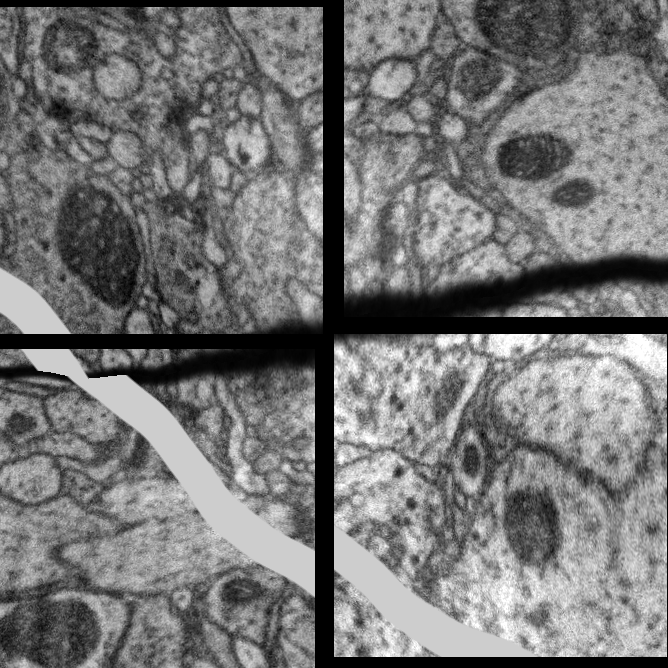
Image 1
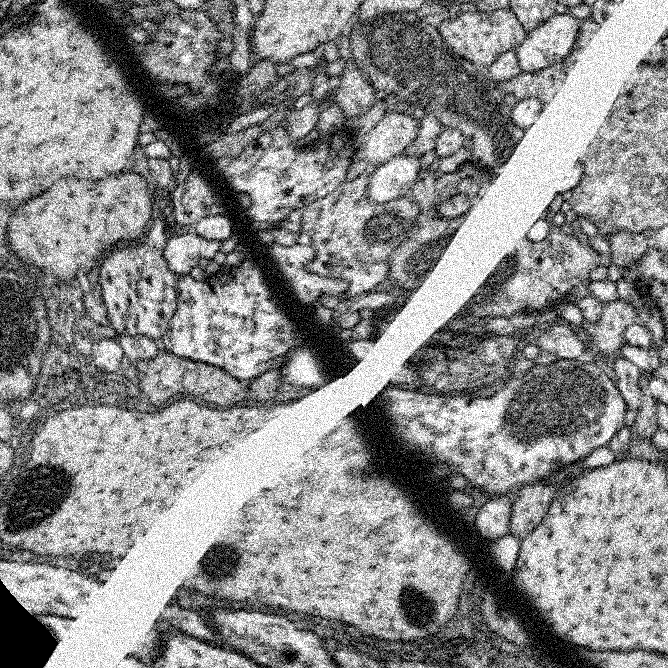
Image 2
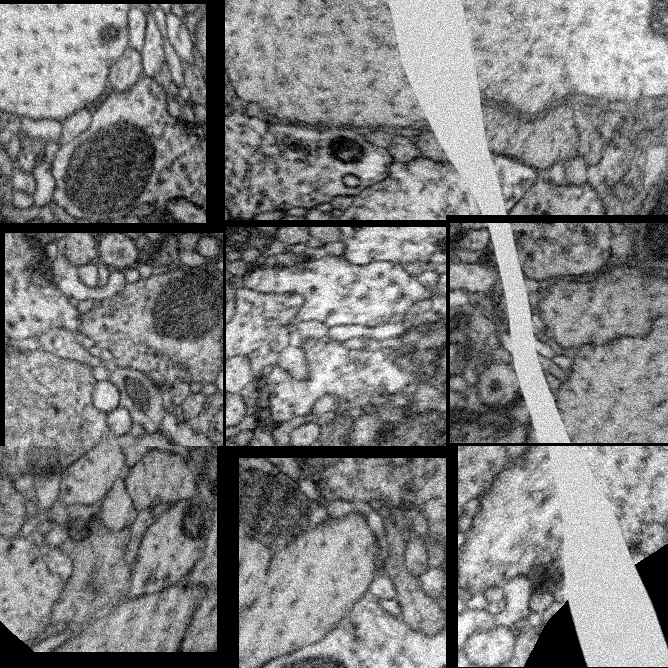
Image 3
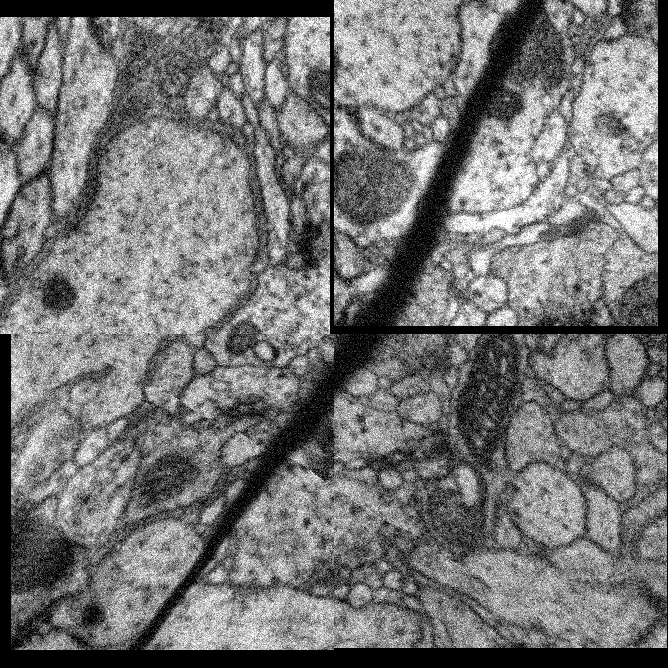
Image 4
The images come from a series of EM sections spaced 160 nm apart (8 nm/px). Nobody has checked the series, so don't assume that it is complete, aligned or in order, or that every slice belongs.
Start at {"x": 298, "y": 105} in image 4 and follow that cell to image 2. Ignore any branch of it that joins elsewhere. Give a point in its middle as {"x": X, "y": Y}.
{"x": 529, "y": 508}

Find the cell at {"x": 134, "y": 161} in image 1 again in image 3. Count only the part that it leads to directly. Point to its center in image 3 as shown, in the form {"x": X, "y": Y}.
{"x": 81, "y": 247}

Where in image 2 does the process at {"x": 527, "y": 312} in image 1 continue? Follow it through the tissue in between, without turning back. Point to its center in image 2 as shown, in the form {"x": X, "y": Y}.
{"x": 182, "y": 252}

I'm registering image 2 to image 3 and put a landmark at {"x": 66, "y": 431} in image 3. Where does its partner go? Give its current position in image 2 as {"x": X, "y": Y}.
{"x": 627, "y": 139}

